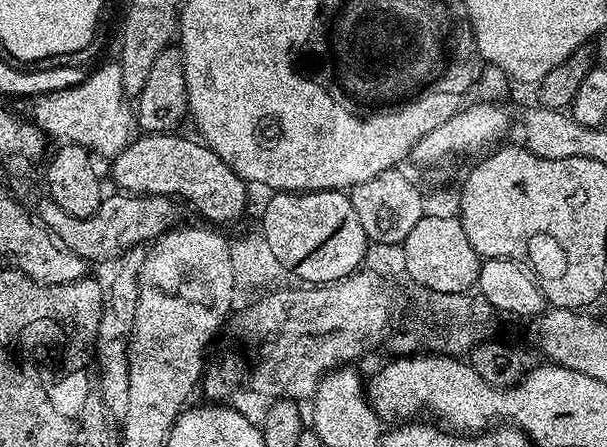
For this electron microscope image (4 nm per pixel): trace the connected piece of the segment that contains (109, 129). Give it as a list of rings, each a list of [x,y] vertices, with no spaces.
[[[120,64],[94,68],[79,84],[38,96],[35,102],[37,106],[31,117],[45,134],[50,138],[58,137],[61,143],[81,145],[96,156],[98,153],[106,159],[118,157],[135,136],[135,113],[121,82]]]

